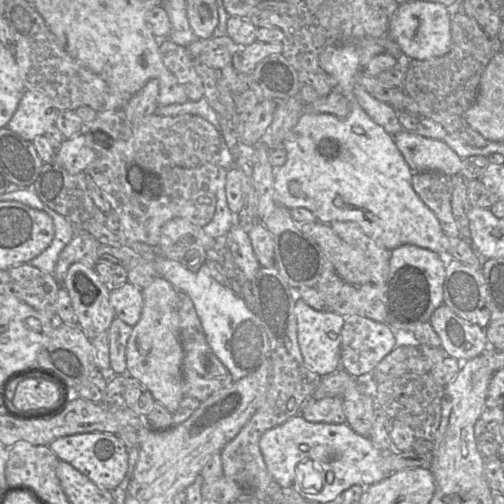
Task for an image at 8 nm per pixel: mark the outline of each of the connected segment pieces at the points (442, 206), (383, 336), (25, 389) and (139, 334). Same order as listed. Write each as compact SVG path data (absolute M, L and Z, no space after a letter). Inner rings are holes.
M422 171L422 172L413 172L412 175L412 186L421 200L433 211L437 219L439 220L444 232L448 236L459 236L459 228L456 223L453 211L452 211L452 204L451 198L455 188L454 179L458 176L464 178L461 174L459 175L447 175L439 172L429 172L429 171Z
M361 314L345 316L345 322L340 333L341 336L341 366L350 375L364 382L364 377L371 377L375 367L396 346L393 329L387 323L379 323Z
M26 379L17 384L12 405L19 411L38 411L55 408L62 399L57 385L43 379Z
M159 275L151 284L142 289L143 310L138 323L132 328L126 347L126 374L137 379L153 395L156 402L161 403L174 414L184 398L181 383L183 347L180 338L180 322L178 313L178 290L164 277Z

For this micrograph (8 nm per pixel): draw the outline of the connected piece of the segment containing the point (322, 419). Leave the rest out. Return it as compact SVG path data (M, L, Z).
M326 397L320 400L309 398L300 415L311 423L346 423L346 414L341 397Z

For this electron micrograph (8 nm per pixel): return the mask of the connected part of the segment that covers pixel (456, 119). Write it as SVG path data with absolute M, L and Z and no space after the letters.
M453 9L450 51L439 58L411 60L401 89L413 98L423 117L440 123L447 133L458 136L468 145L484 147L489 141L468 124L465 113L476 101L481 77L490 60L501 52L502 43L489 36L472 17Z

